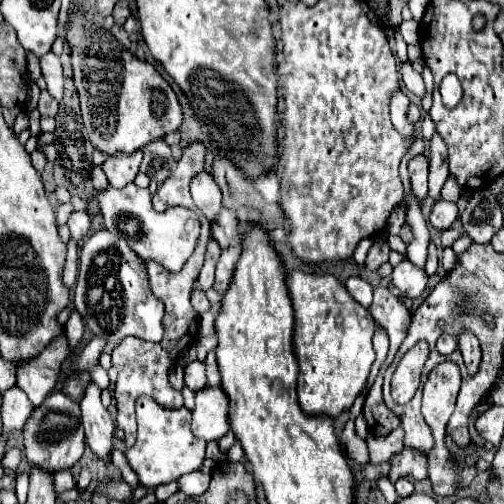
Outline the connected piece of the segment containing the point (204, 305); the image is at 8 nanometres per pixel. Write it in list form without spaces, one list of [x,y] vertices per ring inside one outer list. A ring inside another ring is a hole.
[[[194,289],[194,291],[192,291],[192,307],[194,307],[200,315],[210,309],[210,303],[208,303],[206,293],[204,293],[202,289]]]

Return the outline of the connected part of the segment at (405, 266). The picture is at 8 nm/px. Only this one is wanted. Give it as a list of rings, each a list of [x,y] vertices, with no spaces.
[[[402,261],[400,265],[394,267],[392,281],[394,281],[396,289],[400,289],[406,297],[414,299],[414,297],[422,295],[422,291],[426,289],[428,275],[426,275],[426,271],[422,267],[412,265],[410,261]]]

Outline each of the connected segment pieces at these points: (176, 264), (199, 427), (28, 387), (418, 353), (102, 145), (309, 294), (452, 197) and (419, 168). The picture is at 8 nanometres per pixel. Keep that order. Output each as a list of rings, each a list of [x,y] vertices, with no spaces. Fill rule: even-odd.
[[[134,183],[126,185],[124,189],[108,187],[94,197],[104,215],[106,229],[116,237],[124,237],[144,261],[158,261],[170,271],[180,271],[188,257],[194,253],[200,235],[200,219],[194,209],[178,205],[166,211],[156,211],[152,207],[148,189],[138,189]]]
[[[204,387],[196,393],[192,433],[206,441],[218,441],[230,431],[228,397],[220,387]]]
[[[60,335],[42,351],[38,359],[18,367],[16,385],[28,395],[34,407],[38,407],[52,393],[60,375],[60,365],[68,353],[66,335]]]
[[[420,341],[402,357],[392,377],[392,397],[396,403],[408,403],[414,397],[420,385],[422,367],[428,359],[428,351],[428,343]]]
[[[68,9],[68,25],[66,25],[66,45],[70,47],[70,59],[72,59],[72,71],[74,71],[74,85],[80,97],[80,111],[82,111],[82,121],[84,121],[84,131],[90,139],[90,143],[102,151],[104,155],[112,157],[124,153],[130,155],[138,149],[142,149],[148,141],[156,141],[166,137],[172,131],[178,131],[182,125],[182,109],[178,105],[176,93],[172,91],[172,87],[164,81],[164,77],[156,71],[154,65],[140,61],[138,57],[134,57],[130,51],[120,49],[118,43],[114,41],[112,33],[100,25],[96,25],[92,19],[88,19],[84,15],[82,9]],[[108,49],[120,49],[116,55],[120,59],[108,59],[112,55],[108,55]]]
[[[294,269],[292,273],[286,275],[286,287],[288,287],[290,299],[292,299],[292,309],[294,309],[292,345],[294,345],[296,361],[300,367],[298,401],[302,405],[302,411],[306,411],[308,415],[326,413],[330,417],[338,417],[342,411],[348,411],[352,407],[354,399],[364,389],[370,367],[374,363],[372,315],[356,299],[352,299],[352,295],[346,291],[346,287],[334,275],[312,275],[312,273]]]
[[[451,175],[448,176],[442,188],[442,199],[452,201],[452,203],[458,203],[458,199],[460,199],[460,187],[458,187],[456,179]]]
[[[418,155],[418,157],[410,159],[408,171],[410,171],[412,191],[422,201],[428,195],[428,157],[426,155]]]

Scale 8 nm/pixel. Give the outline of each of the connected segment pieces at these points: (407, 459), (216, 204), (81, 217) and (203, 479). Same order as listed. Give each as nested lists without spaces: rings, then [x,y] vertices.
[[[404,449],[400,455],[392,459],[392,471],[390,471],[392,483],[394,483],[394,477],[406,477],[406,475],[412,475],[414,479],[428,477],[426,453],[416,449]]]
[[[206,171],[198,173],[192,179],[190,193],[192,193],[194,205],[208,217],[210,223],[214,223],[222,209],[222,193],[220,193],[214,177],[210,177]]]
[[[74,211],[68,219],[68,227],[70,227],[70,233],[76,241],[80,241],[88,231],[90,231],[90,215],[86,211]]]
[[[196,471],[196,473],[188,473],[188,475],[180,477],[178,483],[180,483],[180,491],[184,491],[186,495],[200,495],[208,489],[210,475]]]

